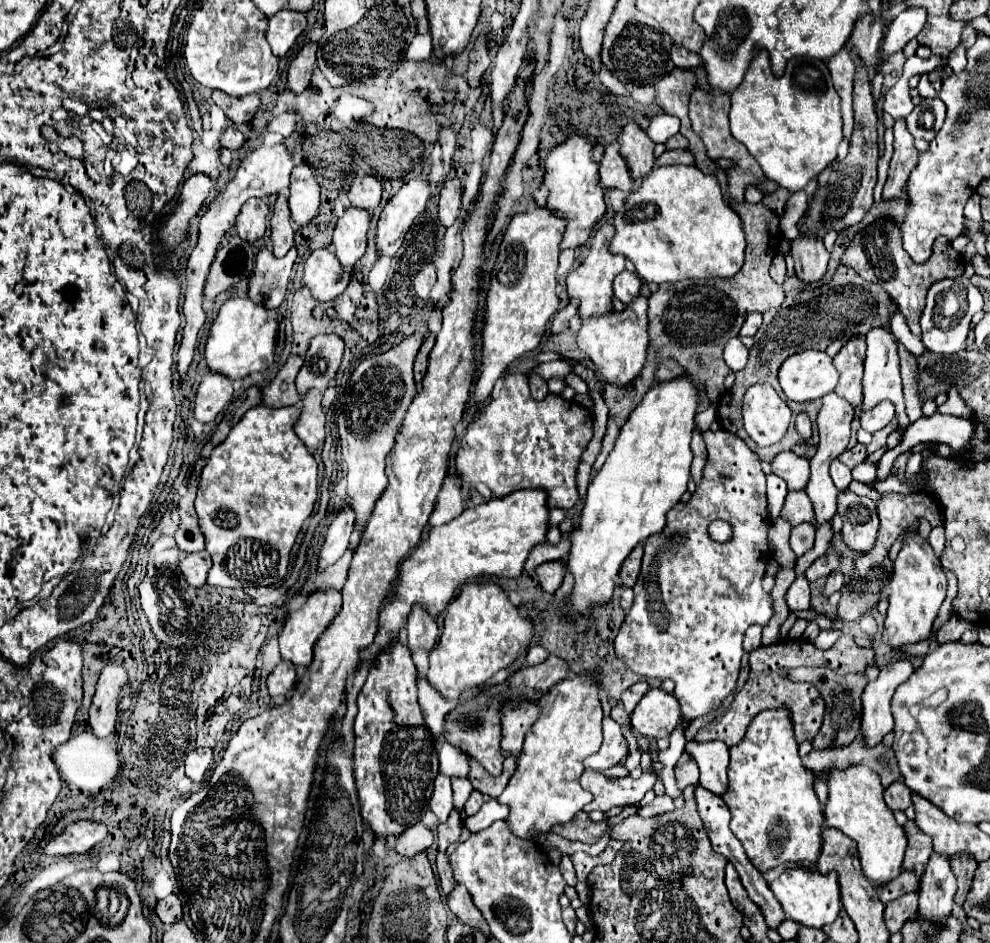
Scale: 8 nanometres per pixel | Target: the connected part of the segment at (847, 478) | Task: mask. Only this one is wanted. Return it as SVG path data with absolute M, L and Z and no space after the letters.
M835 458L833 462L831 462L831 478L833 478L833 484L839 488L839 490L845 490L845 488L849 488L849 484L851 484L851 470L839 460L839 458Z

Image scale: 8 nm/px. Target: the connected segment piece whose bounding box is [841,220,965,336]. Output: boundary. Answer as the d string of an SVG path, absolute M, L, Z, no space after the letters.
M877 220L877 222L869 224L865 230L855 234L855 238L851 240L851 244L847 246L847 250L841 258L841 264L853 268L867 282L875 282L875 284L879 282L887 290L887 294L893 300L897 300L897 306L899 306L899 310L903 310L903 316L905 316L909 328L913 330L913 334L919 336L921 334L919 318L921 318L921 312L925 308L927 290L937 280L943 280L949 276L953 276L953 278L963 276L965 260L961 254L957 254L951 248L949 240L939 238L935 242L933 256L925 264L915 264L911 260L911 256L907 256L907 252L903 252L899 236L901 236L901 232L891 220Z

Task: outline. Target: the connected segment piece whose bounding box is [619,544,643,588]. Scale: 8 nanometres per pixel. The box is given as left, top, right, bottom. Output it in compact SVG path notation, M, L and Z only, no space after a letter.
M637 544L621 566L619 578L621 578L623 586L631 588L637 582L637 576L639 576L639 570L641 570L641 556L643 556L643 544Z

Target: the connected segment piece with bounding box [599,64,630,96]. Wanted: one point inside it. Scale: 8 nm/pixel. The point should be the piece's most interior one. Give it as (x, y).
(608, 79)

